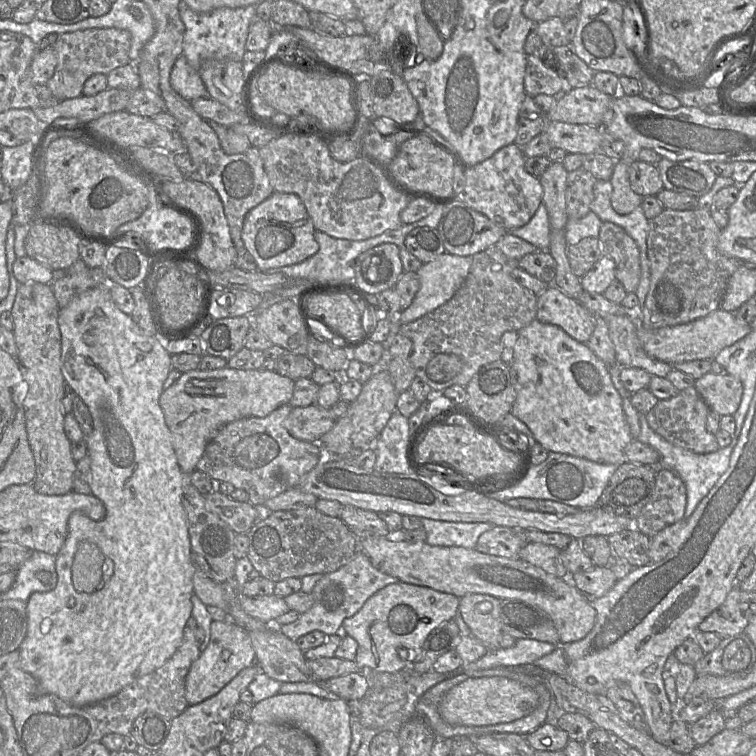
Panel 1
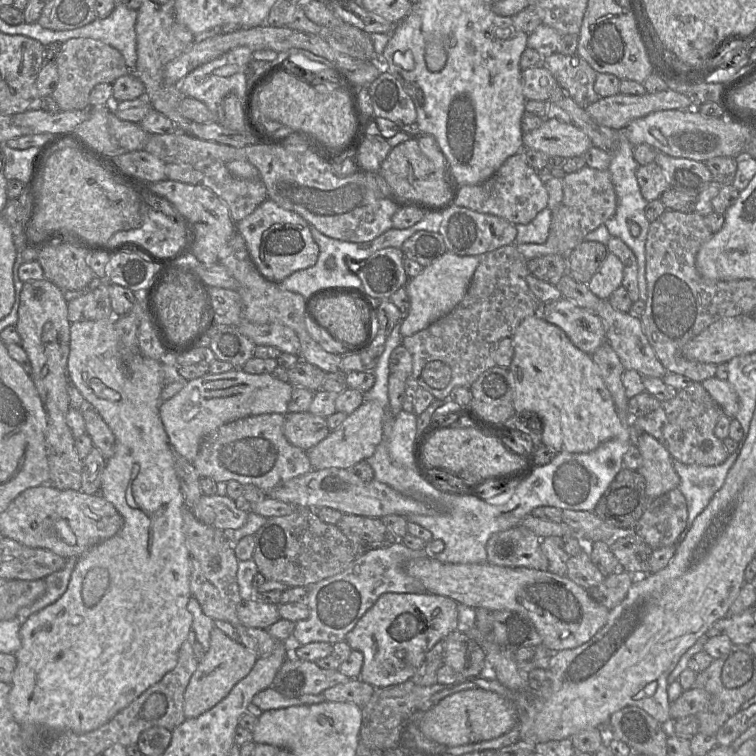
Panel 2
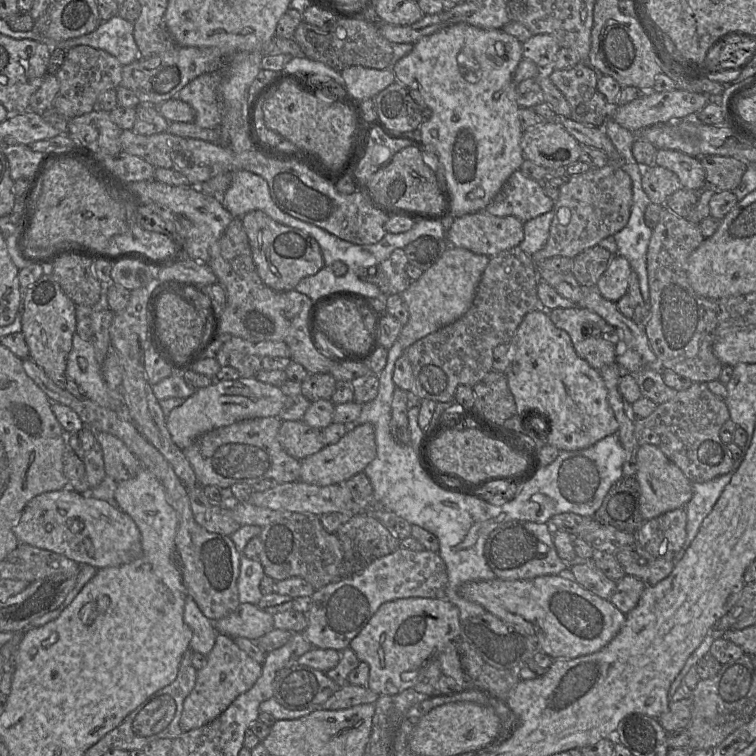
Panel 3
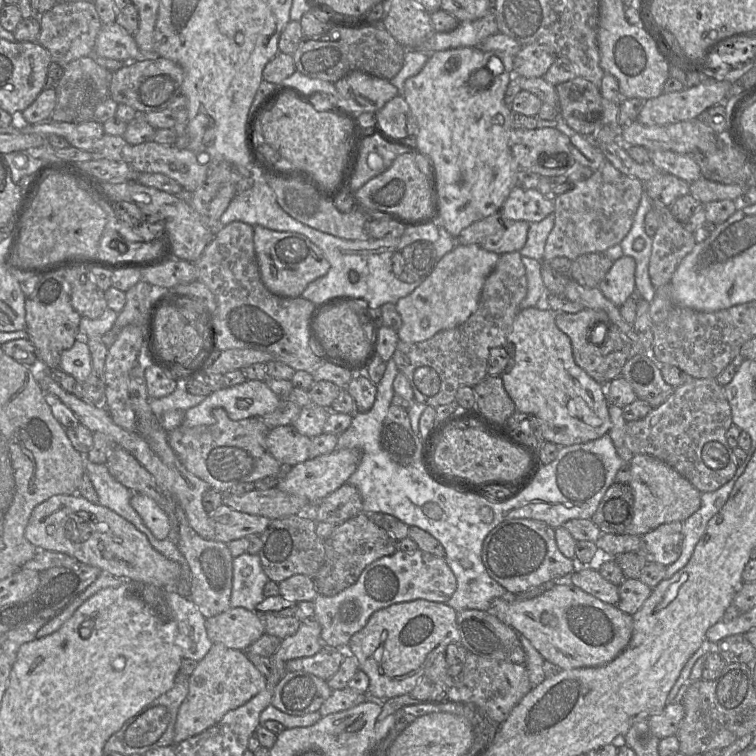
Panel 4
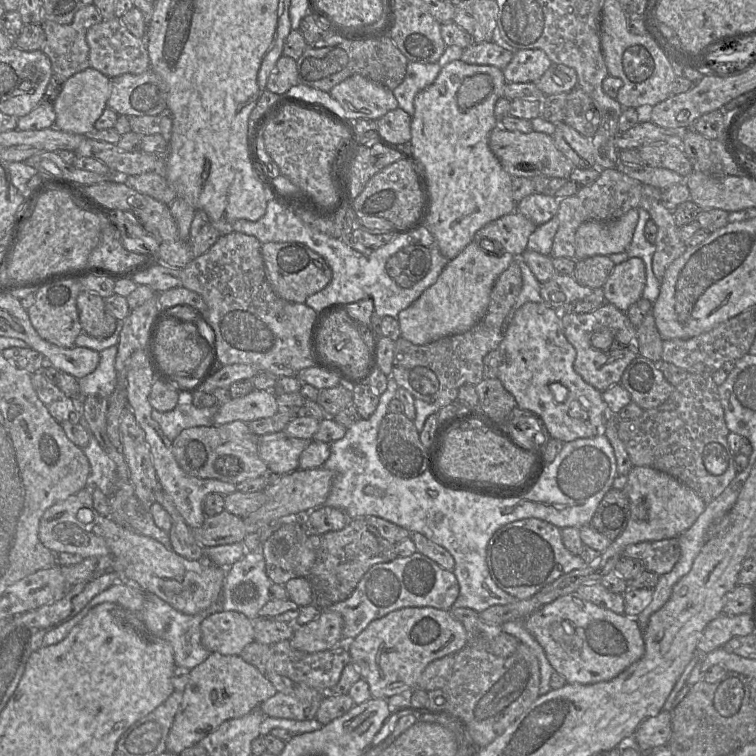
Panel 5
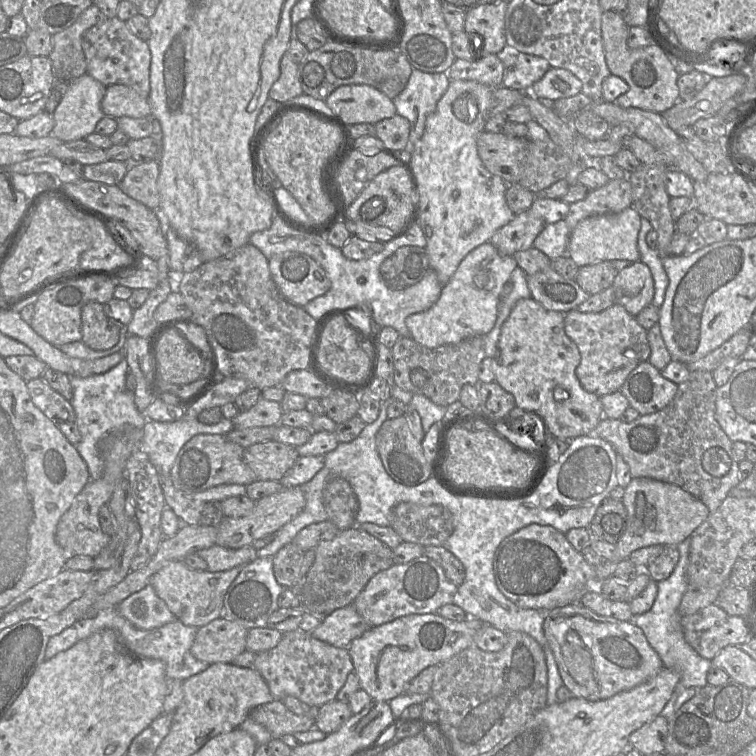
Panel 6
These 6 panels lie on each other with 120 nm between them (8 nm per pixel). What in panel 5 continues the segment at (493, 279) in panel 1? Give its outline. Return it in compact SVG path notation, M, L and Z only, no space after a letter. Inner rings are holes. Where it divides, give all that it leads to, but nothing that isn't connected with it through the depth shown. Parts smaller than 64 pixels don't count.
M517 259L500 274L490 293L490 301L485 316L469 331L462 334L450 335L426 345L414 345L400 337L395 342L392 365L392 377L399 387L409 391L414 398L425 401L430 405L442 408L457 400L458 392L464 384L477 385L484 378L483 359L490 352L499 348L503 340L503 323L514 305L522 288L522 275Z

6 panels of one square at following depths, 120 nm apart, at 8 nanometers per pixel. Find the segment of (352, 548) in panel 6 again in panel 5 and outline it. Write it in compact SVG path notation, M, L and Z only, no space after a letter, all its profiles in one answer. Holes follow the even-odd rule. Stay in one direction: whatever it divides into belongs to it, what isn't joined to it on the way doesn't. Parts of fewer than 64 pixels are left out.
M365 519L350 520L345 528L323 534L314 565L307 577L311 587L311 605L323 611L346 600L372 566L397 557L396 545L383 538Z

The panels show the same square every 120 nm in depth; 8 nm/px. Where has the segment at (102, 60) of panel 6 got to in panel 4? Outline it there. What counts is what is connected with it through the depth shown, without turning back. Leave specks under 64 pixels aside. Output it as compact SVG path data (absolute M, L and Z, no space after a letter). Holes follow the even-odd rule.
M116 22L103 25L96 37L95 53L97 56L123 62L142 59L134 36Z

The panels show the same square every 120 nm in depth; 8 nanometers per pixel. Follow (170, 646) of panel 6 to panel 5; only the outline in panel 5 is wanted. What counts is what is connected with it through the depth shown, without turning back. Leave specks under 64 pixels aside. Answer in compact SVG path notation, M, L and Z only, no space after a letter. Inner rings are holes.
M126 580L118 581L106 590L96 595L77 615L72 619L60 624L50 630L43 637L42 646L51 646L58 644L65 639L71 630L78 625L89 611L96 605L110 602L116 603L133 612L148 628L148 630L157 637L168 641L174 651L174 660L176 666L185 667L189 670L201 664L211 654L209 650L203 647L201 643L201 622L205 614L187 615L184 614L167 602L160 599L157 595L147 592L142 588L129 583Z

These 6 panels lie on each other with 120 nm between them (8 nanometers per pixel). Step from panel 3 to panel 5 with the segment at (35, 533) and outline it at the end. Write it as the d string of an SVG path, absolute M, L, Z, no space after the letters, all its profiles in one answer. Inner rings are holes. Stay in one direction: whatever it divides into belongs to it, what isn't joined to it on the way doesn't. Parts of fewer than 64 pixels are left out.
M91 486L58 501L43 514L39 539L53 553L78 554L83 559L111 556L114 568L131 584L157 595L174 609L187 614L205 614L220 605L227 569L204 559L187 560L155 539L100 515L93 507Z

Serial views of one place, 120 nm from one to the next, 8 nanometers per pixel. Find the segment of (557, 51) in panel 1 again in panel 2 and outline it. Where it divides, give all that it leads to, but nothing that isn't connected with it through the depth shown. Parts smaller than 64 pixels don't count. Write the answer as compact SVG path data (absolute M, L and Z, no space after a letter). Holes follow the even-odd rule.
M555 52L543 58L542 65L553 75L559 86L580 108L585 109L601 98L594 90L594 83L598 73L577 53L564 55Z

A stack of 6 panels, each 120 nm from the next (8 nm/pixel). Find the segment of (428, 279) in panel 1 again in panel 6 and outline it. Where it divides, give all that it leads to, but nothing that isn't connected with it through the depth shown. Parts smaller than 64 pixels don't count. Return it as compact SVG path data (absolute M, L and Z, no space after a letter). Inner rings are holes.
M490 242L470 251L448 283L442 287L436 303L426 311L406 318L405 324L411 338L424 347L436 348L488 334L496 323L501 292L517 266L513 256L500 254Z

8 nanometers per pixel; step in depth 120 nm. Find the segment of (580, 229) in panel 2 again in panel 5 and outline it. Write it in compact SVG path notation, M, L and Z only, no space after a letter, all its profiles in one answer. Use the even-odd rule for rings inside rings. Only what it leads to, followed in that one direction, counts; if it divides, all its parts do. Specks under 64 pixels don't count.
M615 169L600 170L600 176L591 185L581 186L578 192L559 200L557 217L558 230L553 238L551 258L575 258L574 239L578 227L590 220L609 222L639 207L642 183Z

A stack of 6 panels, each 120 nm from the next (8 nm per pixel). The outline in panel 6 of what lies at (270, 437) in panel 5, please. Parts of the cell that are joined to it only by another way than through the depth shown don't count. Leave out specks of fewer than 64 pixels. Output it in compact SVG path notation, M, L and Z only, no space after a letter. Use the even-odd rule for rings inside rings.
M271 439L246 448L243 453L243 461L254 472L257 480L279 481L298 459L299 455L296 448Z

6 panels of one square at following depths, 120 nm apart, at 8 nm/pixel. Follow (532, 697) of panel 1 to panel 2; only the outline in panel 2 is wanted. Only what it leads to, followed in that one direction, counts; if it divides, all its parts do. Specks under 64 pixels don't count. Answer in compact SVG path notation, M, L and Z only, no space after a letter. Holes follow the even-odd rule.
M476 687L440 700L424 714L419 729L426 738L439 744L462 746L498 738L517 723L518 714L510 701L495 692Z

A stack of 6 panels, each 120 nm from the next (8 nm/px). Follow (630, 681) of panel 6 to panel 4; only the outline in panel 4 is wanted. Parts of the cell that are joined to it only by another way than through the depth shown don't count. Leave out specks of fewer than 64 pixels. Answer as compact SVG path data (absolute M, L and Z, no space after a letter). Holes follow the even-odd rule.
M559 582L544 593L526 600L514 599L516 594L496 598L488 610L499 620L512 627L518 634L524 635L538 650L545 660L548 660L562 670L599 667L614 660L628 645L633 631L633 617L621 611L617 605L605 603L595 596L583 591L571 582ZM550 612L557 618L557 626L551 627L541 622L541 615Z

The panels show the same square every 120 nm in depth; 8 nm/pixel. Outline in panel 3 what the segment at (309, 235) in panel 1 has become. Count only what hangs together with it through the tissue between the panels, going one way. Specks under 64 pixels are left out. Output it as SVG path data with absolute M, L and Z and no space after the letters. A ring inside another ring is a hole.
M260 210L241 218L249 239L253 261L260 279L275 291L289 291L305 277L318 273L324 267L318 242L305 232L274 221Z

